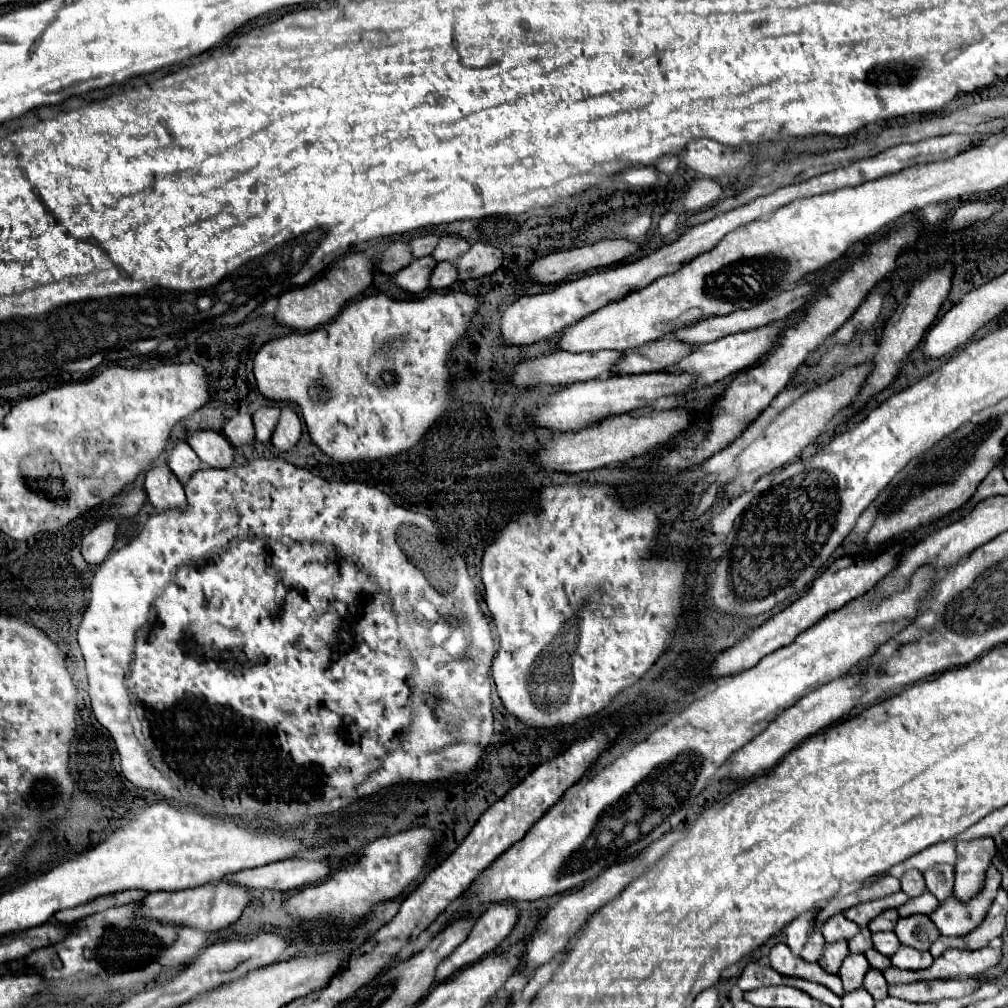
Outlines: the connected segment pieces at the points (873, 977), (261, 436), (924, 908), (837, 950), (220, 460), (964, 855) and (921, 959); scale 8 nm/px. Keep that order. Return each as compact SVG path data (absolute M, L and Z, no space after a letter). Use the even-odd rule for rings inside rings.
M870 969L864 977L864 989L868 989L868 993L874 997L874 999L884 999L888 995L888 983L882 975L882 971L876 971L876 969Z
M268 405L268 407L260 407L252 419L254 419L254 427L256 427L256 439L258 441L270 441L272 431L278 423L280 417L280 407L276 405Z
M924 891L924 895L918 895L916 899L908 899L908 903L904 903L904 907L898 907L898 913L900 913L900 917L916 915L916 913L930 915L936 907L938 907L938 899L930 891Z
M836 941L836 943L828 943L824 949L824 955L820 957L820 965L830 971L830 973L838 973L842 959L848 955L848 943L846 941Z
M202 429L188 437L188 445L208 467L230 467L234 463L232 445L214 429Z
M992 837L972 839L972 841L958 841L956 843L956 885L954 895L962 901L972 899L982 883L984 873L992 861L996 847Z
M900 947L896 951L896 955L892 955L892 965L894 967L900 967L900 969L926 969L930 967L934 961L934 957L926 951L916 951L912 947Z

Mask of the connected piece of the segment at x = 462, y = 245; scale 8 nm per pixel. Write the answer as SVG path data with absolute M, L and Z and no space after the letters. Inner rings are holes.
M444 235L440 239L440 243L436 245L436 251L432 253L432 257L440 263L440 261L452 261L452 259L458 259L458 255L462 255L464 251L468 251L470 243L466 243L464 239L460 237L450 237L450 235Z

